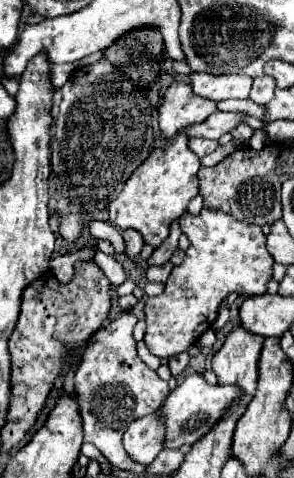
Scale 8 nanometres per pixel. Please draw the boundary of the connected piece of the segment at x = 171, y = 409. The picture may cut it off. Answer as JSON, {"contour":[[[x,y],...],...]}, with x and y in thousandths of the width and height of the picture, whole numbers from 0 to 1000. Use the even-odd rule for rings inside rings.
{"contour":[[[650,782],[616,795],[616,803],[561,828],[548,849],[527,858],[541,883],[561,891],[561,941],[602,941],[622,929],[663,929],[670,916],[684,916],[711,895],[752,874],[752,862],[765,854],[793,849],[799,837],[813,837],[820,816],[813,812],[765,812],[765,808],[718,808],[697,799],[684,782]]]}

